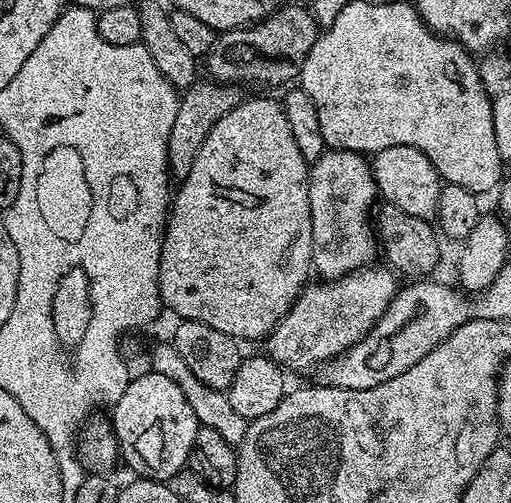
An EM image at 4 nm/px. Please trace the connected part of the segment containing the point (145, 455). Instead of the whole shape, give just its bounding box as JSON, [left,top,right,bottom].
[110,370,201,482]

